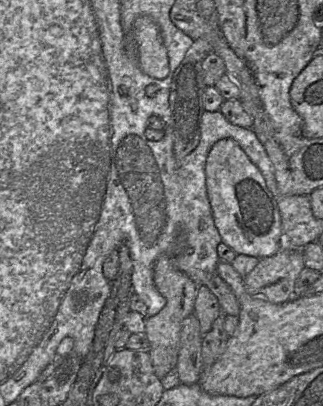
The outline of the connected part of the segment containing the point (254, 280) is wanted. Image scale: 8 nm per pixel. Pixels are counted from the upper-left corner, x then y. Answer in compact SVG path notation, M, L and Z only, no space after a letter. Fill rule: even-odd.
M283 246L274 255L260 258L254 269L243 279L246 291L253 297L273 304L290 300L294 294L296 280L305 267L301 250Z

